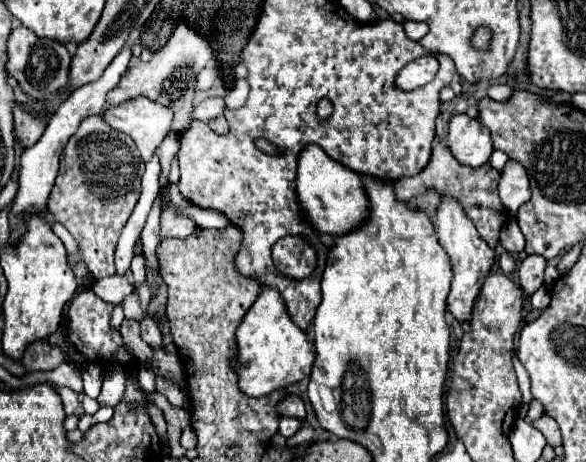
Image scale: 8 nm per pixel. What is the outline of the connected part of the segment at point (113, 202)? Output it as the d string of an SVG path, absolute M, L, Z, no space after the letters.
M100 115L86 117L62 151L60 171L48 199L48 211L74 235L80 245L80 257L94 279L116 275L116 243L138 201L142 173L144 161L134 141L110 129Z

